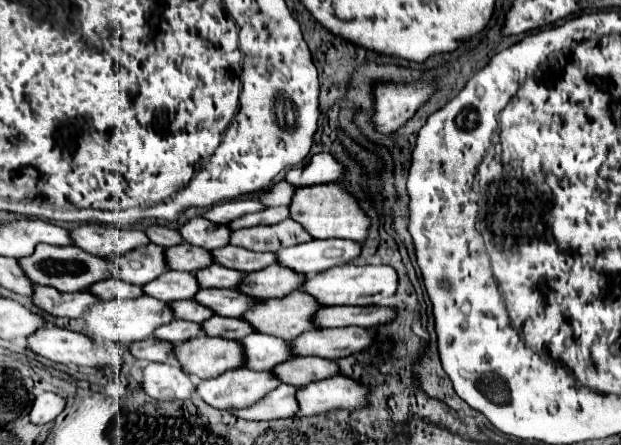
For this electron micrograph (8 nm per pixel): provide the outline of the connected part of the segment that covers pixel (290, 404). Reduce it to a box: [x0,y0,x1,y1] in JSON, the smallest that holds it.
[232,384,300,420]

